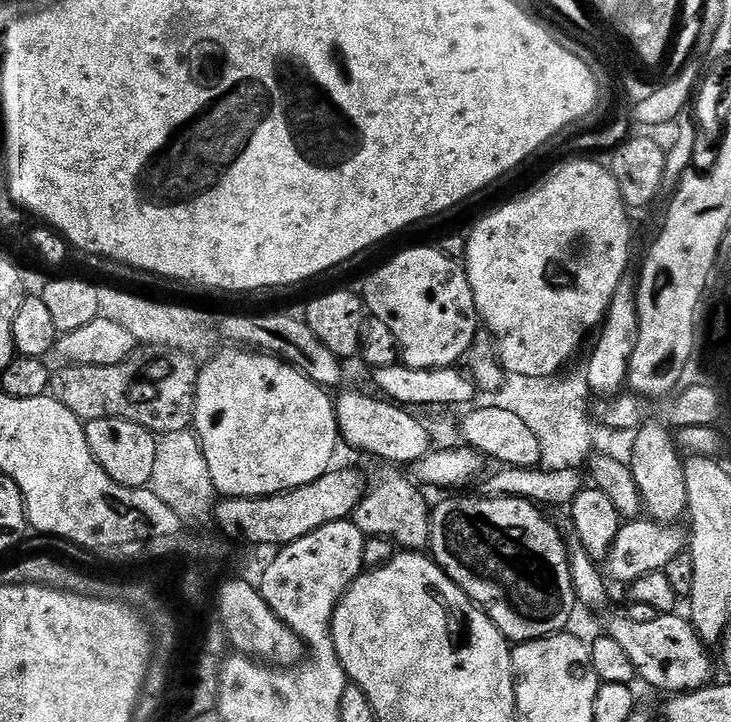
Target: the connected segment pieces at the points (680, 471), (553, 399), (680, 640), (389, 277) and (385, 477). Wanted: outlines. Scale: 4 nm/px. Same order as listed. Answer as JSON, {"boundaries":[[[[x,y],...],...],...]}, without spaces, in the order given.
{"boundaries":[[[[660,422],[645,423],[635,433],[636,441],[632,444],[632,460],[630,467],[632,477],[640,491],[640,502],[643,511],[658,524],[675,525],[684,520],[687,508],[686,478],[681,453],[676,447],[674,436]]],[[[580,362],[568,374],[563,373],[560,377],[546,379],[528,378],[525,375],[512,375],[508,376],[502,387],[491,395],[490,404],[498,410],[507,410],[510,414],[517,415],[526,426],[533,431],[534,436],[539,438],[539,450],[541,467],[547,470],[564,470],[579,467],[585,463],[590,456],[590,453],[595,451],[594,446],[596,443],[601,444],[601,449],[606,448],[616,438],[615,433],[609,429],[597,428],[597,425],[586,418],[588,416],[588,406],[586,404],[588,398],[591,399],[592,393],[589,386],[588,368],[587,363]]],[[[627,614],[612,616],[606,634],[622,645],[634,662],[637,677],[664,694],[693,692],[713,683],[712,656],[709,645],[700,640],[688,618],[680,614],[657,614],[654,622],[630,622]]],[[[416,246],[400,252],[364,284],[362,299],[371,319],[386,322],[400,347],[400,360],[414,370],[451,368],[463,361],[478,331],[478,313],[470,290],[468,273],[436,246]]],[[[380,472],[373,484],[371,481],[362,502],[350,517],[365,537],[381,536],[392,541],[400,550],[424,550],[429,547],[432,539],[430,504],[424,501],[423,494],[419,492],[421,489],[409,480],[396,472]]]]}

